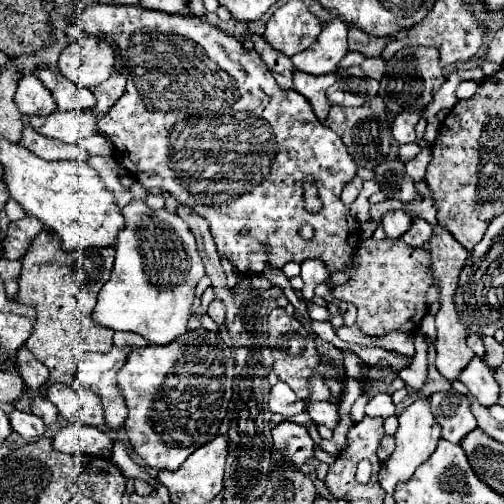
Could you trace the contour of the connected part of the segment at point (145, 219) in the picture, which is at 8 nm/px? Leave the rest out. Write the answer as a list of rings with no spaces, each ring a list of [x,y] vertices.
[[[140,199],[126,205],[122,213],[126,217],[126,227],[120,231],[116,241],[116,261],[112,277],[98,293],[98,303],[92,319],[112,331],[138,333],[148,341],[148,345],[168,345],[188,331],[188,321],[192,313],[190,307],[196,299],[194,289],[204,277],[204,265],[196,251],[196,239],[178,215],[172,215],[166,209],[150,211],[148,205]]]

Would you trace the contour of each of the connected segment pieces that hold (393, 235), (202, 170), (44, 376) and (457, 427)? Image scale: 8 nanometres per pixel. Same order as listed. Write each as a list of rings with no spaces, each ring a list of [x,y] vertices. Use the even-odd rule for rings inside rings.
[[[388,211],[382,217],[382,227],[390,239],[400,239],[412,225],[412,215],[406,211]]]
[[[92,5],[80,15],[78,21],[80,21],[80,27],[86,29],[86,33],[96,35],[96,37],[104,37],[116,49],[116,71],[128,77],[128,85],[126,85],[124,95],[116,101],[116,105],[106,115],[100,117],[98,129],[112,141],[116,161],[122,163],[124,169],[128,169],[136,177],[138,183],[142,183],[146,189],[160,187],[160,189],[168,191],[180,205],[188,205],[192,211],[196,211],[196,215],[204,217],[208,221],[208,227],[210,227],[210,233],[212,233],[214,243],[218,247],[218,253],[226,255],[232,261],[232,265],[246,277],[262,273],[266,267],[266,261],[270,261],[272,267],[282,269],[290,261],[302,263],[306,259],[320,257],[328,265],[330,273],[336,273],[348,265],[348,261],[350,261],[350,257],[356,251],[358,241],[360,241],[360,235],[358,235],[360,223],[350,215],[348,207],[340,201],[340,193],[342,193],[346,181],[350,181],[356,175],[356,163],[348,155],[342,139],[330,127],[326,127],[322,121],[316,119],[316,115],[312,113],[312,107],[308,105],[308,101],[300,93],[296,93],[292,89],[284,91],[278,87],[270,69],[264,65],[264,61],[260,59],[260,55],[256,51],[240,51],[240,55],[236,57],[232,49],[234,49],[234,45],[240,45],[240,41],[232,35],[226,35],[218,27],[214,27],[206,21],[200,21],[200,17],[196,17],[196,15],[170,15],[170,13],[162,13],[162,11],[148,11],[142,7]],[[306,175],[314,177],[318,183],[320,199],[324,203],[320,213],[308,213],[304,209],[302,181]],[[302,225],[312,225],[314,239],[304,241],[300,237],[298,231]]]
[[[26,347],[18,351],[18,369],[28,389],[38,391],[48,381],[48,367],[42,365]]]
[[[456,391],[430,395],[430,409],[436,423],[442,427],[442,439],[460,443],[470,431],[476,429],[476,419],[470,413],[468,399]]]

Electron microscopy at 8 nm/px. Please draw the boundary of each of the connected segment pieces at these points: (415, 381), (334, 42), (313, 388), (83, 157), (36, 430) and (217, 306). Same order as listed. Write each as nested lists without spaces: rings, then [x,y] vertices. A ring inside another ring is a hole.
[[[416,353],[414,359],[412,359],[412,365],[400,371],[400,379],[402,379],[408,387],[412,387],[412,389],[418,391],[418,389],[424,385],[424,381],[426,381],[426,369],[428,369],[428,359],[426,359],[426,355]]]
[[[334,19],[328,23],[316,39],[316,45],[308,47],[302,53],[292,57],[296,71],[304,71],[310,75],[326,75],[332,73],[338,61],[348,53],[348,25],[344,21]]]
[[[312,377],[310,379],[310,399],[312,401],[328,401],[330,399],[330,391],[328,391],[322,377]]]
[[[30,125],[24,127],[22,131],[22,141],[20,141],[28,151],[38,155],[40,159],[46,161],[66,161],[66,159],[76,159],[76,161],[88,161],[88,151],[80,145],[68,145],[62,141],[48,139],[40,133],[36,133]]]
[[[12,411],[12,413],[8,415],[8,419],[10,419],[12,429],[14,429],[20,437],[24,437],[24,439],[40,437],[40,435],[44,435],[44,431],[46,431],[44,421],[42,421],[40,417],[36,417],[36,415],[32,415],[32,413]]]
[[[214,299],[212,303],[210,303],[210,307],[208,307],[208,315],[212,317],[212,321],[216,323],[216,325],[224,325],[224,305],[218,301],[218,299]]]

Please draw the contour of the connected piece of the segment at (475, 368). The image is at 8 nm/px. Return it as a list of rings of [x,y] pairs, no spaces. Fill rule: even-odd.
[[[474,357],[468,367],[460,373],[460,381],[470,389],[470,393],[484,407],[492,407],[498,403],[500,385],[494,379],[494,371],[486,367],[482,357]]]

